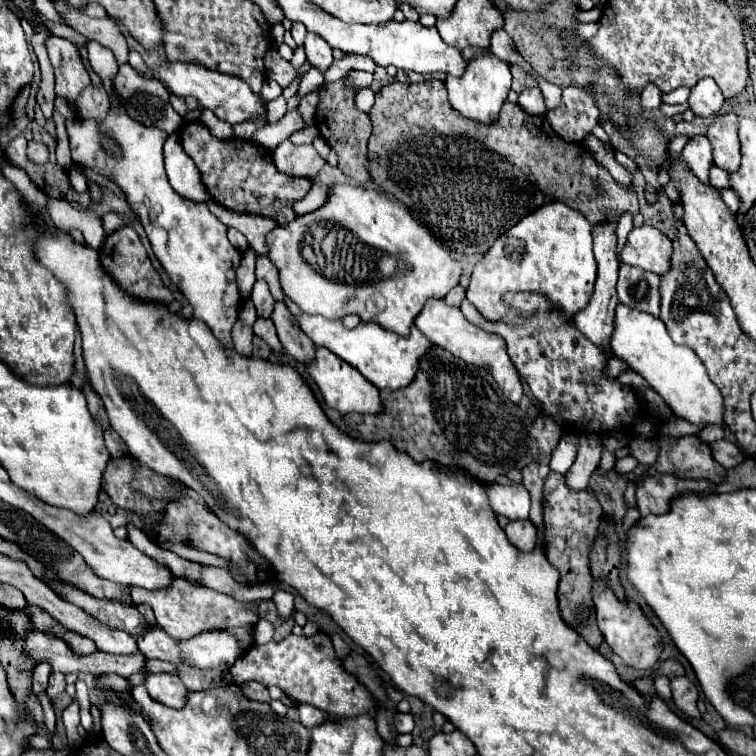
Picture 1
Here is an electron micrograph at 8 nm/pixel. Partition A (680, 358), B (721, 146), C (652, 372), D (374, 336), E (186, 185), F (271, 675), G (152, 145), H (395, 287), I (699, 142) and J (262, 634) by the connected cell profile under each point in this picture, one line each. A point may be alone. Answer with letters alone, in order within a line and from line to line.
A C
B
D
E
F
G
H
I
J

